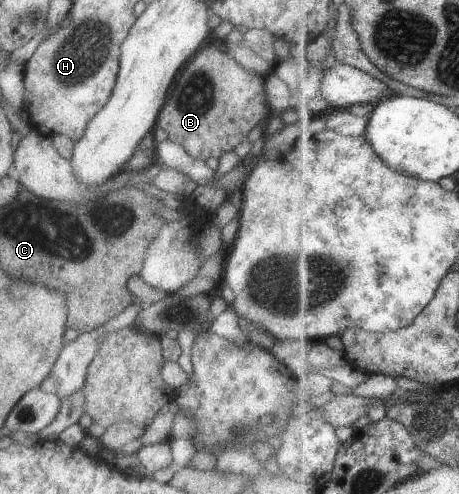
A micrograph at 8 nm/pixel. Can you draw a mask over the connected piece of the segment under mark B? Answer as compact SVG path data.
M208 44L190 59L178 72L178 76L171 84L163 108L160 108L155 126L161 128L168 135L169 142L182 146L191 158L206 161L211 157L218 159L224 153L232 151L239 143L247 138L248 133L262 120L270 116L265 104L263 90L264 78L248 70L240 70L238 64L214 44Z

